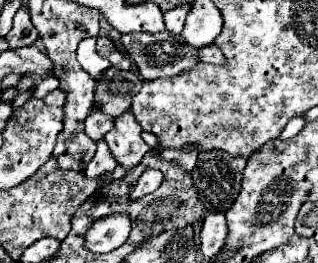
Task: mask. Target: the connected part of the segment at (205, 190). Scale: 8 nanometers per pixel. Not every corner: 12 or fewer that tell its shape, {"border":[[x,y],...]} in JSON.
{"border":[[198,155],[192,181],[208,211],[226,213],[240,193],[244,159]]}

